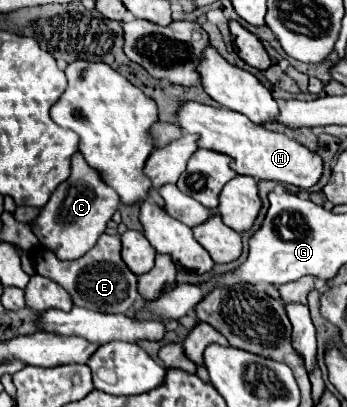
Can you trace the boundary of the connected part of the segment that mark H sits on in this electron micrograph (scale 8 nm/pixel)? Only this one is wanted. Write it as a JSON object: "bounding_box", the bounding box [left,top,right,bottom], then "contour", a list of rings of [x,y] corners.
{"bounding_box":[178,104,324,190],"contour":[[[182,104],[178,112],[178,122],[186,132],[198,134],[198,146],[214,152],[222,152],[232,158],[232,168],[236,174],[252,176],[256,180],[274,180],[282,184],[292,184],[302,190],[310,190],[324,172],[322,158],[302,146],[298,140],[266,130],[260,124],[254,124],[248,120],[244,114],[226,110],[226,108],[214,108],[214,106],[204,106],[204,104]]]}

